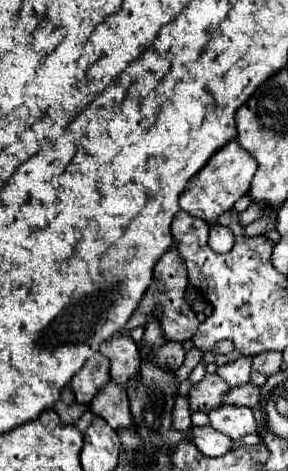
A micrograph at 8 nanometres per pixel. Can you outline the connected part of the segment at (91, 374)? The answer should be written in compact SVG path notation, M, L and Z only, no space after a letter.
M96 352L96 356L92 356L84 364L84 368L72 378L70 384L76 394L76 400L80 404L90 404L92 398L108 384L108 380L110 380L110 360L100 352Z

